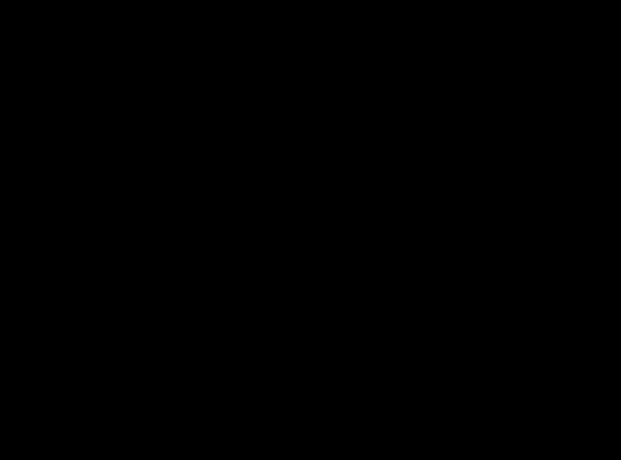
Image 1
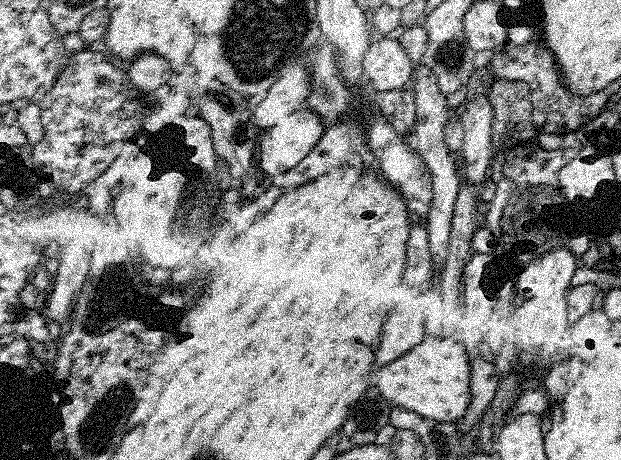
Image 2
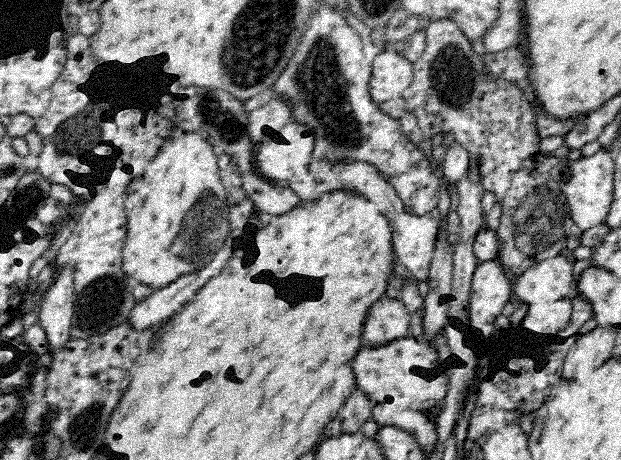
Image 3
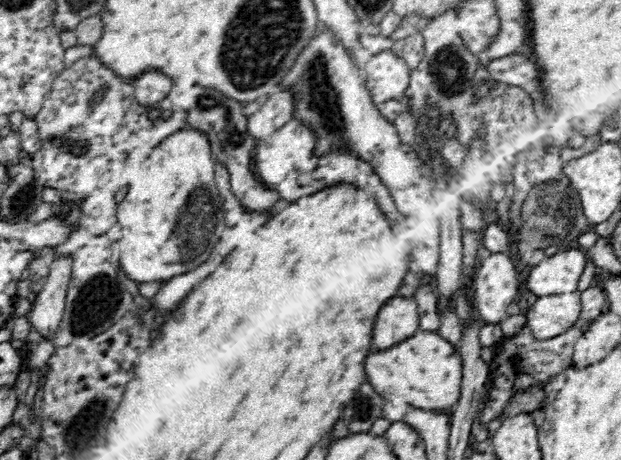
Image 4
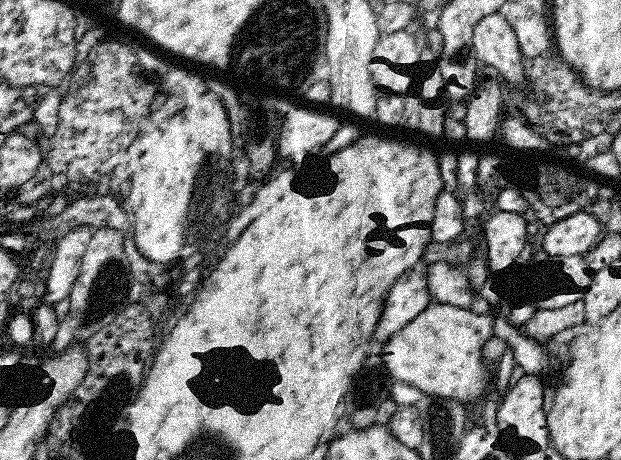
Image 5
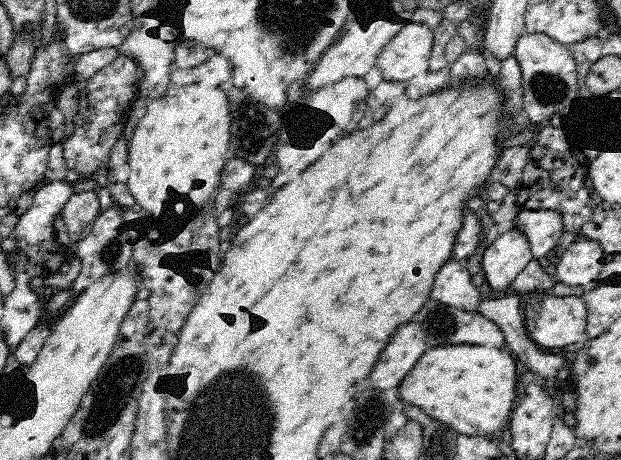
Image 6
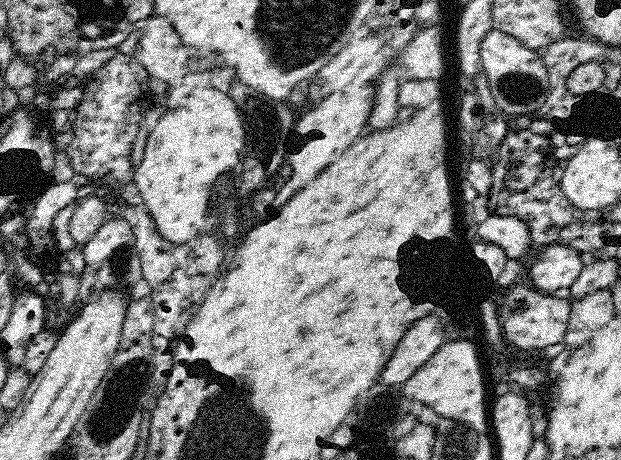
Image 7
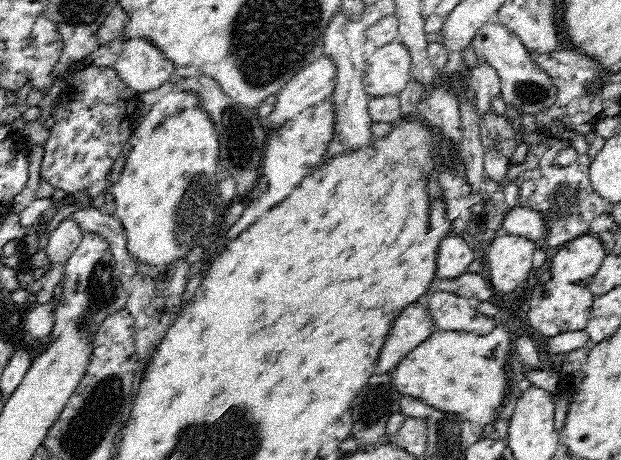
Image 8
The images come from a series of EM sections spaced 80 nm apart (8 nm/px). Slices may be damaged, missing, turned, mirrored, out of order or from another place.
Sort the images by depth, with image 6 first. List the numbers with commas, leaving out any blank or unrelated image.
6, 7, 8, 5, 2, 4, 3

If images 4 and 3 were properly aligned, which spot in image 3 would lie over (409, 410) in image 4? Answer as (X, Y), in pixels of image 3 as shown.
(402, 415)

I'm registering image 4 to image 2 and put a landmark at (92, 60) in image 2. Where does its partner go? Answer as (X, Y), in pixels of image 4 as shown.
(94, 66)

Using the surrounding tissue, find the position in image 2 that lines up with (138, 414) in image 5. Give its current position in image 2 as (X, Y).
(145, 414)

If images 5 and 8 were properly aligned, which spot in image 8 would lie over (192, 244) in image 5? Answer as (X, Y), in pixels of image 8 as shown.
(178, 257)

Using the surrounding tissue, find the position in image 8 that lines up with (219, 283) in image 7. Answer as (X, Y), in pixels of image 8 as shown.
(199, 294)

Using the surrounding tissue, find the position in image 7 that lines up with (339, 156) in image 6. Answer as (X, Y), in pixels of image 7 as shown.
(353, 154)

